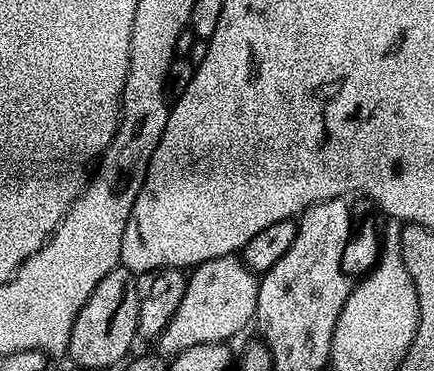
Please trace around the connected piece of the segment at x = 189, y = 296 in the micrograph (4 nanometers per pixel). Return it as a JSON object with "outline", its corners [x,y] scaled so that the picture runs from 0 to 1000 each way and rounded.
{"outline":[[[530,687],[486,698],[452,717],[433,739],[412,838],[357,914],[357,941],[371,957],[406,957],[431,935],[468,925],[525,922],[525,908],[565,887],[592,852],[592,809],[601,760],[553,690]]]}

